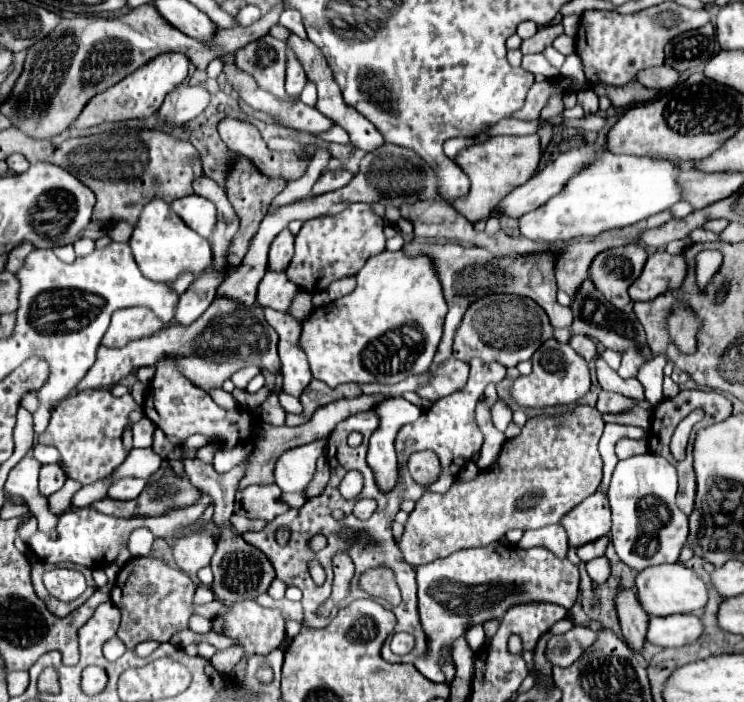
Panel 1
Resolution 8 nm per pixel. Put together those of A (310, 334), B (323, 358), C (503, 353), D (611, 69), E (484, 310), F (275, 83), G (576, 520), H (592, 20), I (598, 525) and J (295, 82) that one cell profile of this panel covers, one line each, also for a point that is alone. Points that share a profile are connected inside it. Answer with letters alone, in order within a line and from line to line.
A B
C E
D H
F
G I
J

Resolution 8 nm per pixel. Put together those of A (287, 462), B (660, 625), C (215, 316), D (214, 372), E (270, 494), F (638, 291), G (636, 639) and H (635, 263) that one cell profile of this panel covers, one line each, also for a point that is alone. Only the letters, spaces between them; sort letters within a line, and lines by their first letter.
A
B
C D
E
F
G
H

